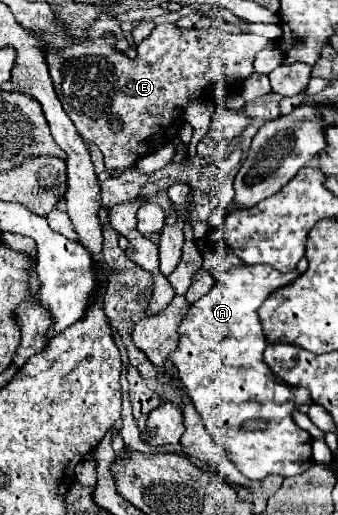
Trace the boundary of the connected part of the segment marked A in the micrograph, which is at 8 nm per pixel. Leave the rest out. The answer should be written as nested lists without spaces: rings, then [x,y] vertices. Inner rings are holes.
[[[257,264],[257,266],[231,268],[225,274],[225,278],[217,280],[201,300],[191,304],[189,312],[183,316],[177,328],[181,336],[179,344],[169,354],[171,364],[177,366],[177,378],[181,380],[183,388],[187,388],[187,396],[193,400],[197,412],[203,418],[205,430],[209,432],[213,442],[225,450],[225,454],[241,470],[241,474],[249,480],[265,480],[265,476],[269,474],[279,474],[287,478],[305,472],[313,464],[313,450],[311,450],[313,438],[309,436],[309,432],[301,430],[291,418],[293,410],[299,410],[304,404],[311,405],[309,394],[307,390],[289,384],[281,386],[275,380],[275,372],[263,362],[263,350],[267,346],[267,340],[261,330],[257,308],[279,286],[283,286],[283,274],[279,280],[279,272],[273,270],[271,266]],[[251,418],[263,420],[265,428],[245,432],[243,424]]]

